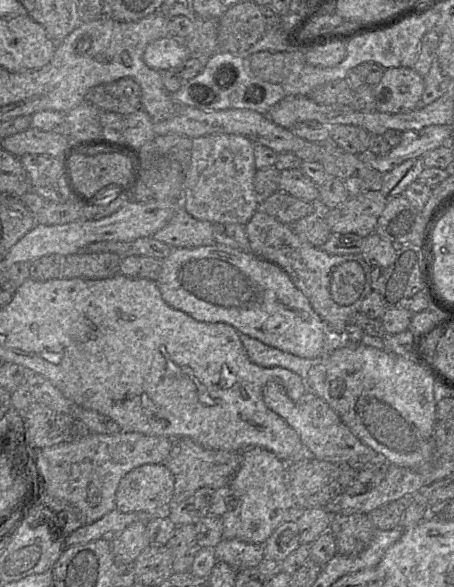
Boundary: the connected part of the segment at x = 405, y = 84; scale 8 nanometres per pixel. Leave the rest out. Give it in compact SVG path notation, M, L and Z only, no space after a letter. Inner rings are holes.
M389 68L384 70L381 81L373 89L376 111L406 113L419 106L425 90L425 79L413 68Z

